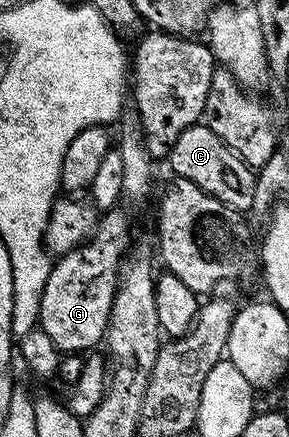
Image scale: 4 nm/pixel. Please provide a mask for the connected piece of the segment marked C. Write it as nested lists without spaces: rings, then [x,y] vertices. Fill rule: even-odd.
[[[202,125],[185,129],[185,133],[177,137],[177,145],[173,145],[169,162],[178,178],[193,181],[197,189],[217,197],[217,201],[229,205],[234,211],[250,212],[256,172],[245,165],[245,161],[241,161],[241,157],[237,157],[237,153],[233,153],[233,149],[229,149],[229,145],[225,145],[225,141],[213,133],[213,129]]]

